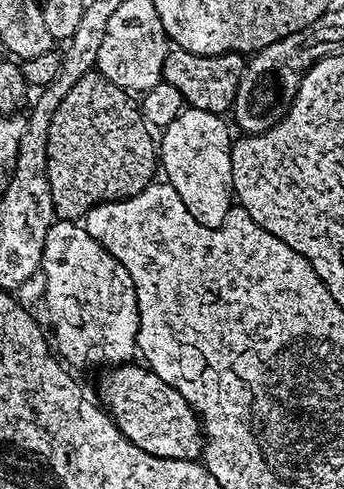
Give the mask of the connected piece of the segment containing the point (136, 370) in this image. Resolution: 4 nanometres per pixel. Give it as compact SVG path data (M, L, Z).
M124 364L121 368L114 369L109 374L108 380L101 382L99 399L103 407L121 434L130 442L134 442L138 450L146 450L146 454L171 460L196 460L202 452L202 429L196 412L188 405L186 398L178 394L178 390L162 382L162 378L158 378L158 374L154 374L151 368L137 364Z

